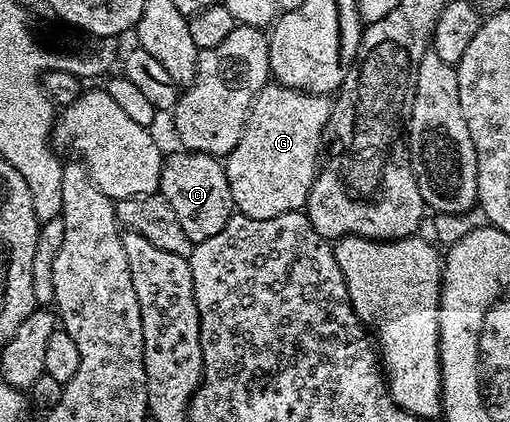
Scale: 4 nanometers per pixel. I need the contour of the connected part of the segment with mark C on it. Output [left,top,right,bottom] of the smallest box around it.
[158,149,236,244]

